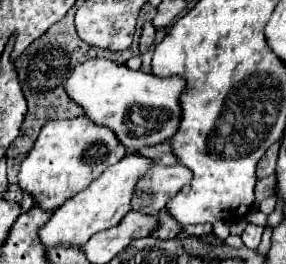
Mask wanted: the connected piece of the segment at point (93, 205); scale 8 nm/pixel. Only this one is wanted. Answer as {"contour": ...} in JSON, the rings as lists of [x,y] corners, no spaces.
{"contour":[[[130,154],[122,158],[116,166],[108,168],[104,174],[100,174],[96,180],[90,182],[84,190],[80,190],[76,196],[68,198],[56,212],[52,212],[50,220],[38,228],[38,238],[44,244],[44,248],[56,248],[56,246],[84,246],[96,232],[116,226],[128,212],[130,212],[130,200],[132,190],[144,174],[152,166],[150,162],[144,162],[138,154]]]}

